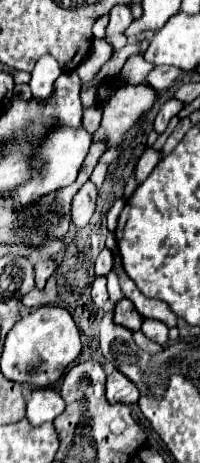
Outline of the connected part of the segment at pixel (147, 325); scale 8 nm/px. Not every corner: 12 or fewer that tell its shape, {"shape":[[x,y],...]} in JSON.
{"shape":[[144,319],[142,331],[150,341],[168,343],[168,327],[156,319]]}

